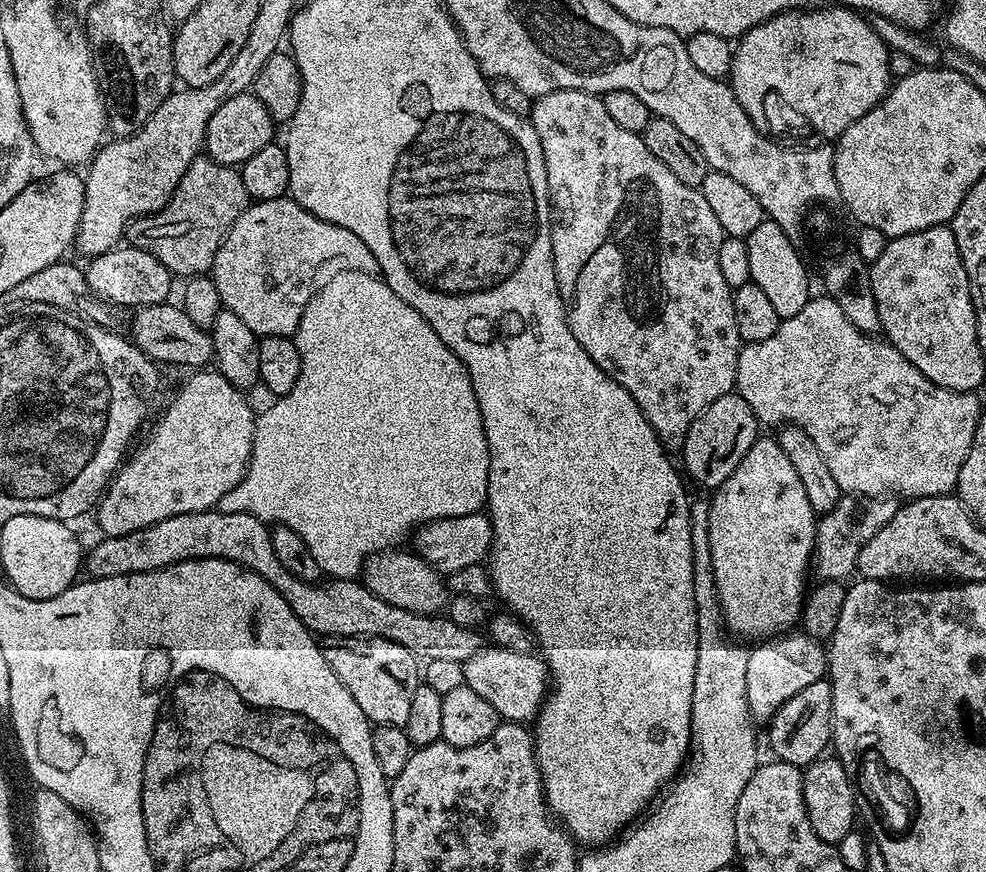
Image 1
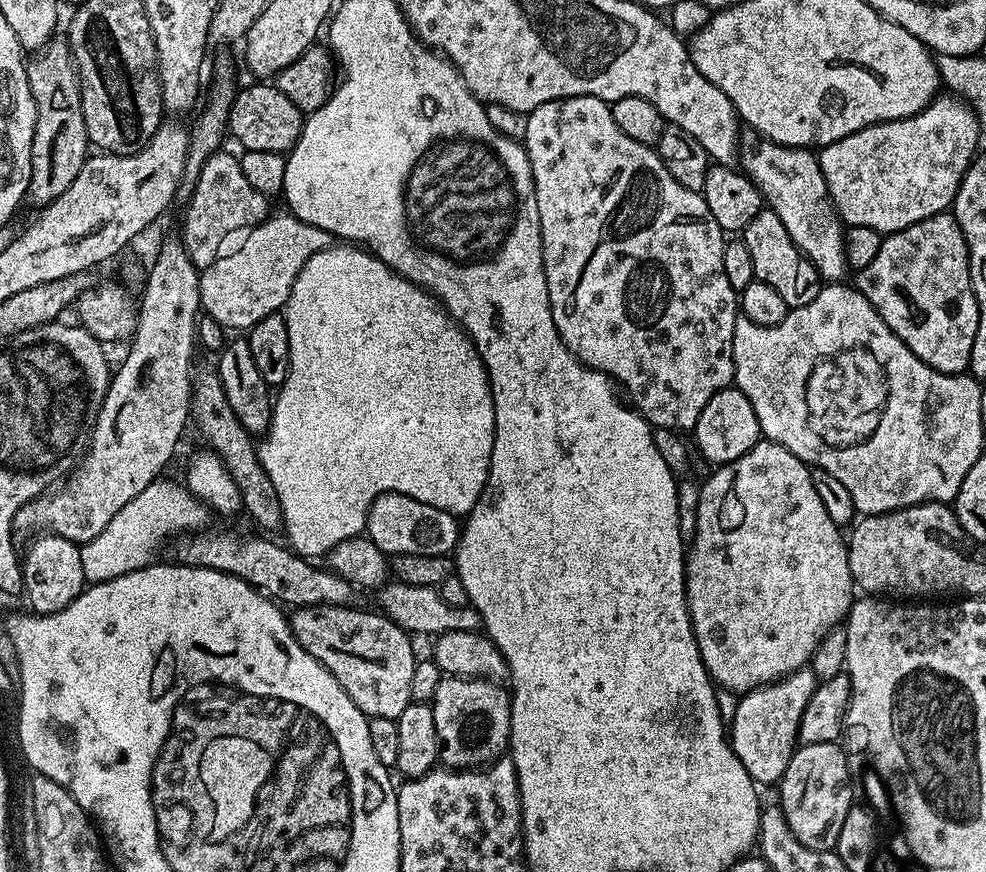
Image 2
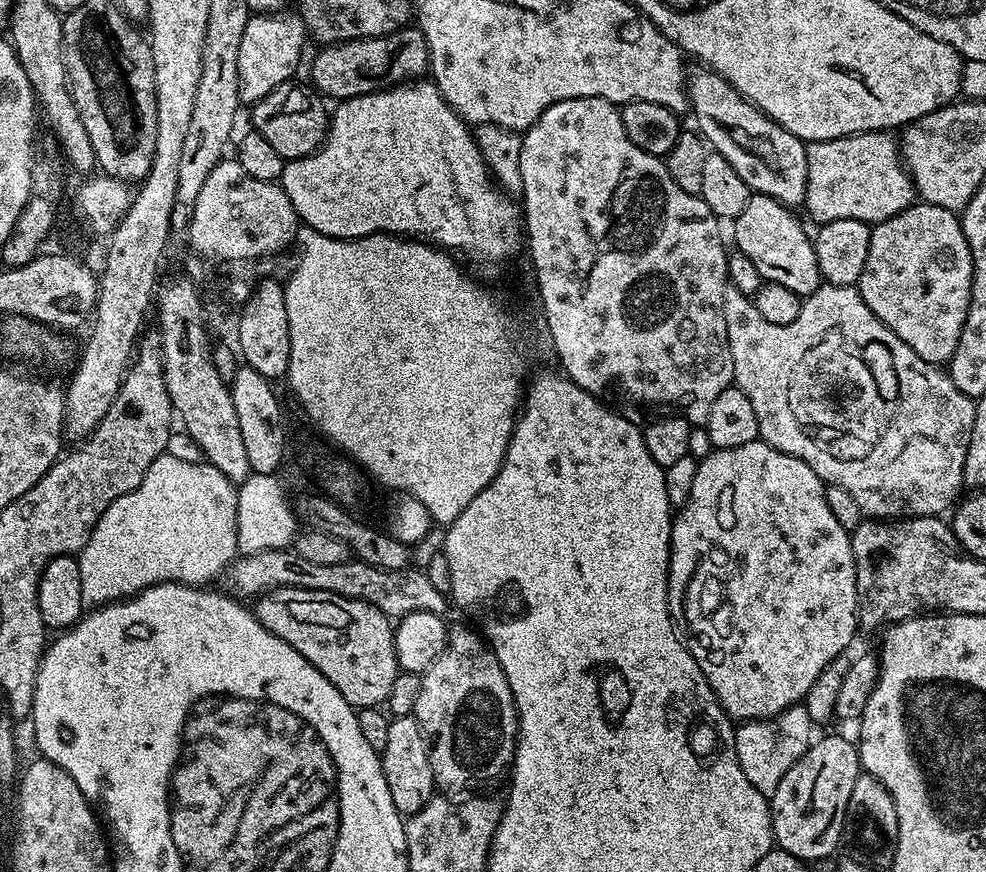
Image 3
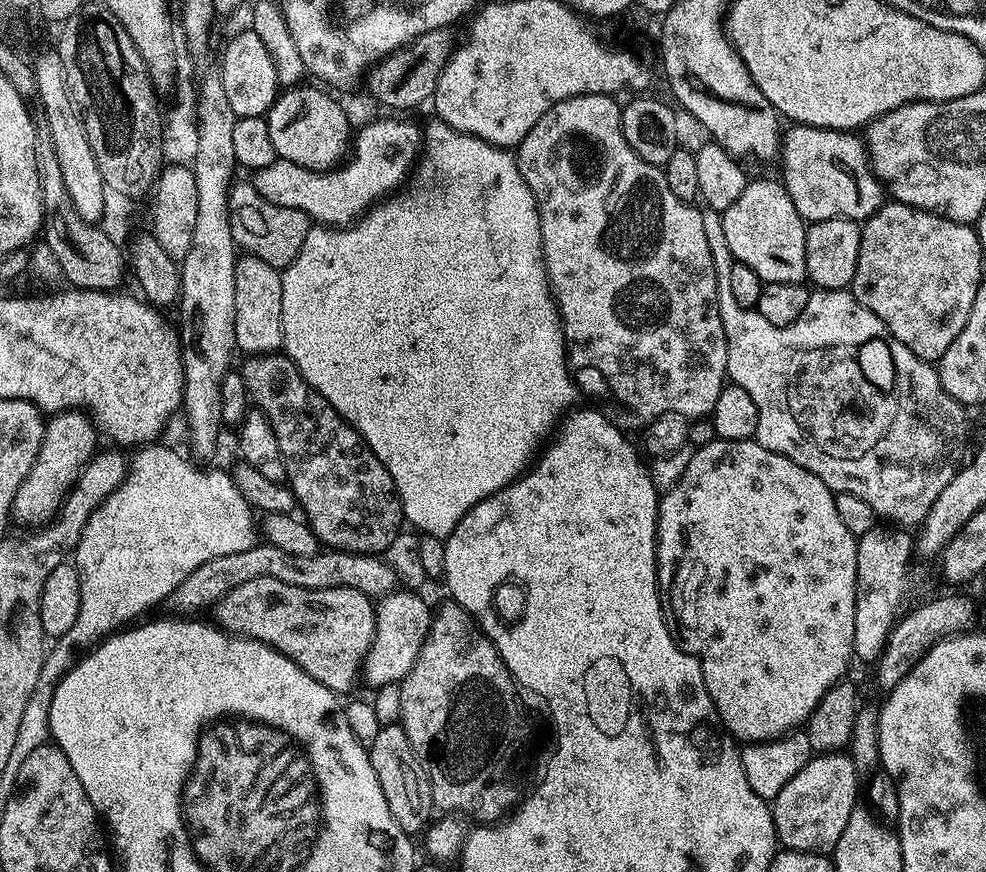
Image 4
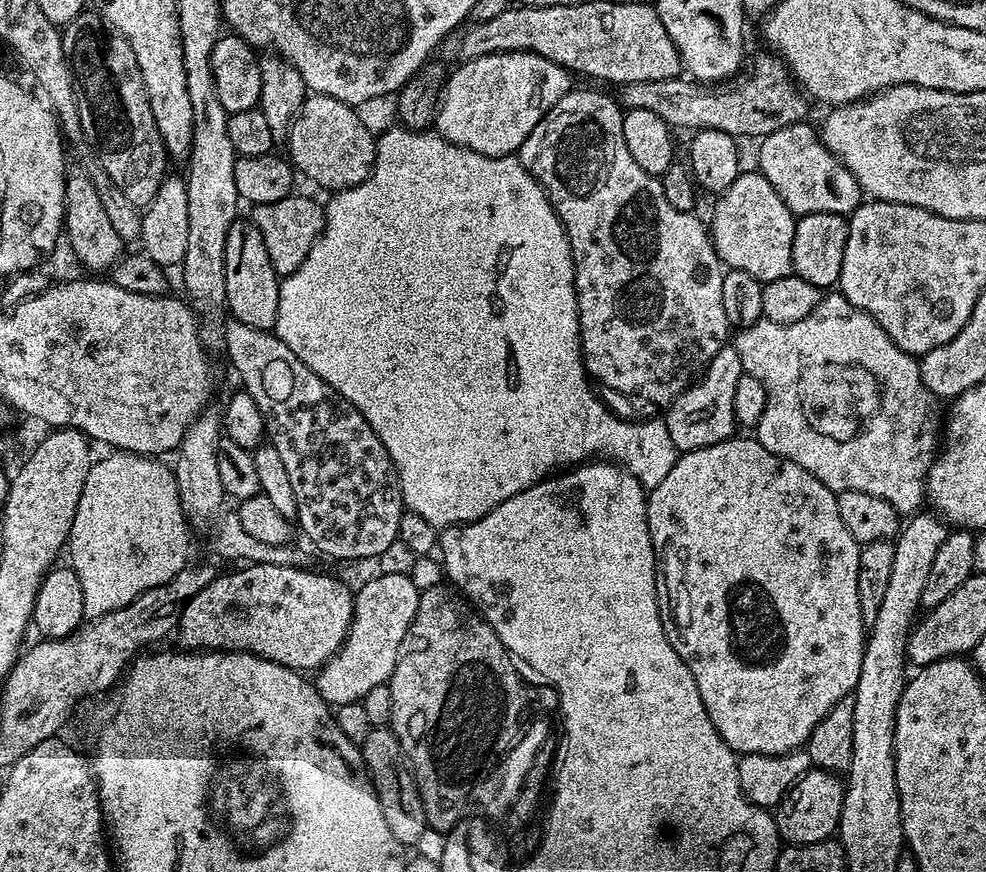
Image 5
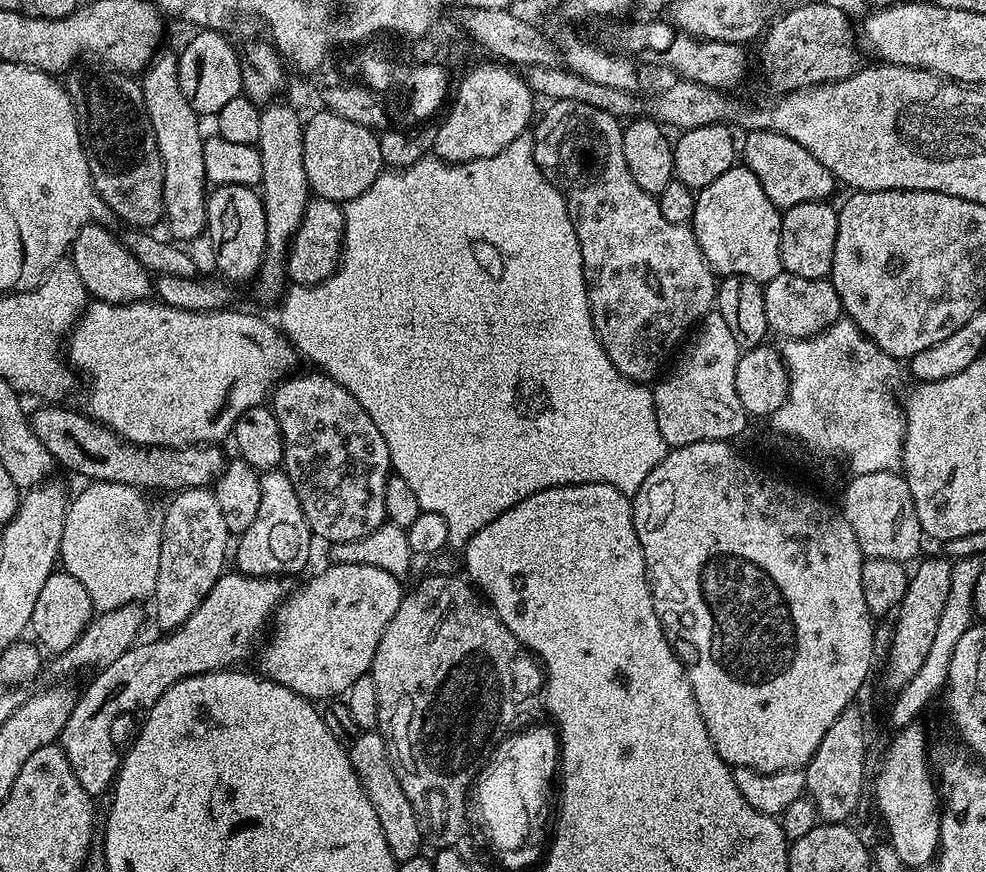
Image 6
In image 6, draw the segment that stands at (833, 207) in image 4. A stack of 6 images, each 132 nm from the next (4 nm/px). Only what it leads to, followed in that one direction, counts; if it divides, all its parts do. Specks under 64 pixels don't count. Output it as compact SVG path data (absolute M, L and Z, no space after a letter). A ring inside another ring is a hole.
M752 130L742 140L742 164L762 182L762 190L766 190L766 198L774 202L778 209L786 209L790 206L798 206L798 202L814 202L815 200L827 201L828 195L838 188L836 177L806 150L806 146L798 146L790 138L786 138L780 132L767 130Z

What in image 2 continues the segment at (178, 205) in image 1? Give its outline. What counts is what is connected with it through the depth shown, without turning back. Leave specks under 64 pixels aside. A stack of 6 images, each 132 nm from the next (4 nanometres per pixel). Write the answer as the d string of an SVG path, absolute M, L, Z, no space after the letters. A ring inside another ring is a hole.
M227 150L215 152L202 166L191 196L187 197L188 209L184 212L184 249L197 269L209 268L217 258L216 243L231 232L239 233L260 223L269 215L269 197L258 194L250 182L246 182L246 174L242 174L239 159L231 156Z

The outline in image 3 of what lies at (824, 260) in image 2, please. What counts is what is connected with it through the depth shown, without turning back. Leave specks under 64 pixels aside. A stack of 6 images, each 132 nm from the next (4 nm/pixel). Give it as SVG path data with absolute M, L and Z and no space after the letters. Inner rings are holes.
M700 70L687 77L688 103L691 115L696 115L695 127L710 145L746 182L746 186L762 196L774 198L787 208L799 209L806 194L806 154L805 141L799 140L790 130L774 122L752 104L726 78L711 70Z

